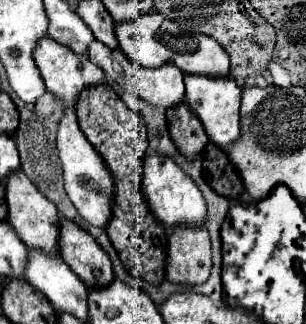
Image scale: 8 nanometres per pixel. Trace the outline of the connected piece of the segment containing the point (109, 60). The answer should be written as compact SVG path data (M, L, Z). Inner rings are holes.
M94 41L90 45L88 59L92 59L92 63L96 63L96 67L100 67L122 89L126 89L128 93L134 93L134 95L142 97L152 107L160 107L160 109L168 111L168 109L178 107L180 103L184 103L184 97L186 97L184 73L178 67L174 67L174 65L162 65L158 69L146 69L146 67L136 65L134 61L130 61L128 55L124 55L122 51L110 51L108 47L104 47L98 41Z

